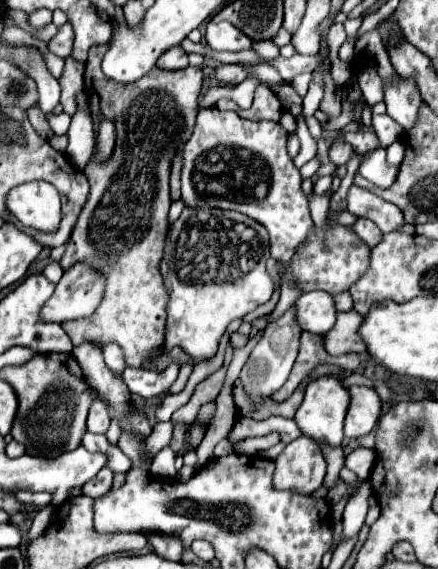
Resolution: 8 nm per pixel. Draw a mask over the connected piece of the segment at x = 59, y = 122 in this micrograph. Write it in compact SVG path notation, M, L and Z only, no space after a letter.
M65 112L60 113L59 116L49 114L47 120L49 120L49 126L55 134L67 134L67 128L69 128L69 122L71 122L69 114Z

